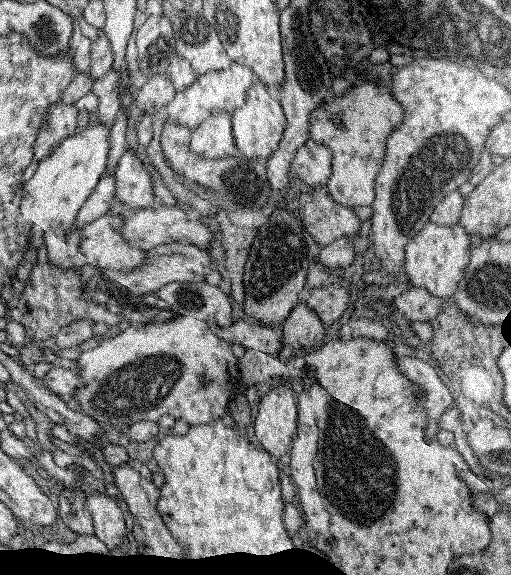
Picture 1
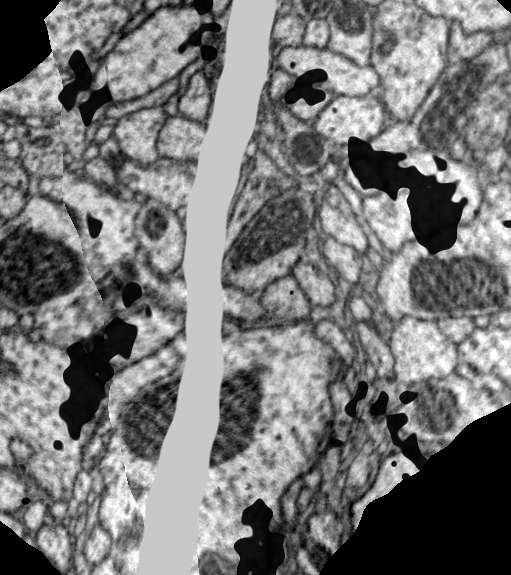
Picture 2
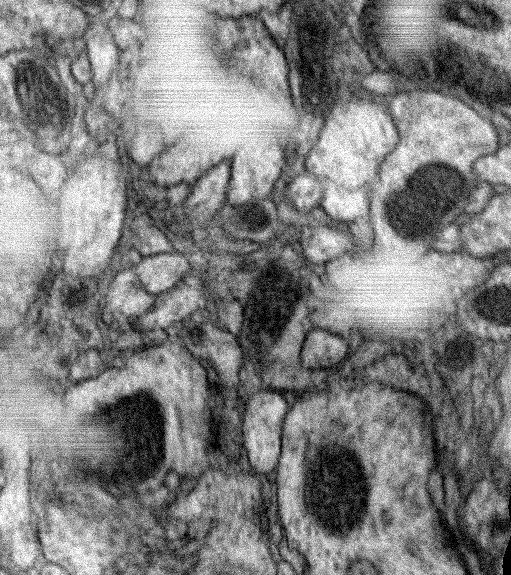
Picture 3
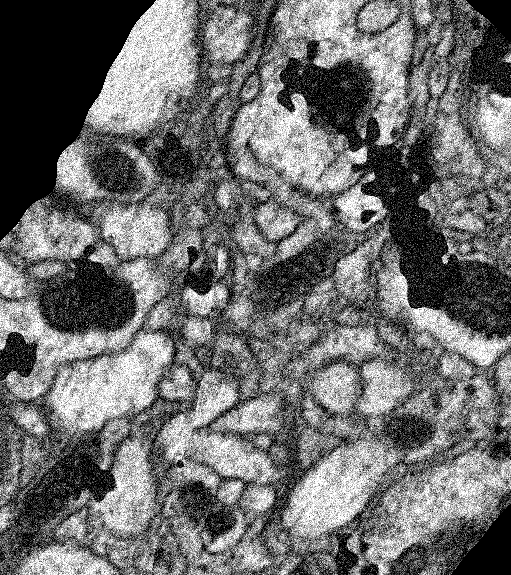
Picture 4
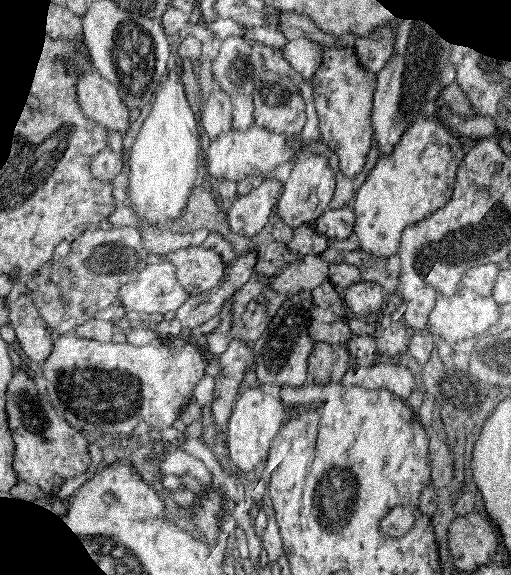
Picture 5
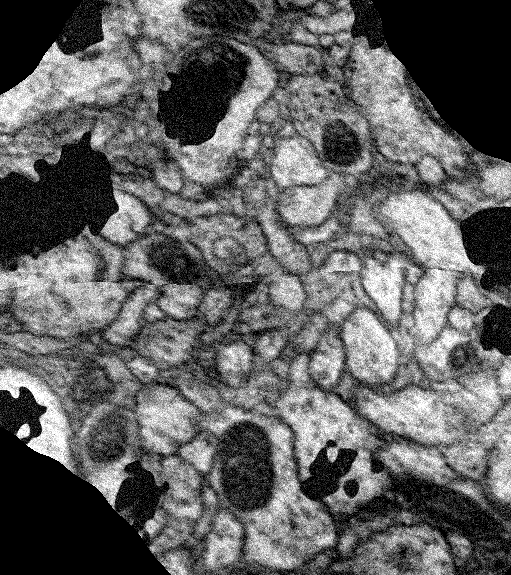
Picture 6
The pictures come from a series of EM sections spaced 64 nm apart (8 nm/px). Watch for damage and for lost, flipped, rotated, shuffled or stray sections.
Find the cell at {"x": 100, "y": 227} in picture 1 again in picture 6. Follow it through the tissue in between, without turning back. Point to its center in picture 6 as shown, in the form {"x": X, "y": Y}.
{"x": 293, "y": 162}

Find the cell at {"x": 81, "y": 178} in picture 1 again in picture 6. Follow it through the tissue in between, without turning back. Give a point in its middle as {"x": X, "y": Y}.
{"x": 425, "y": 228}

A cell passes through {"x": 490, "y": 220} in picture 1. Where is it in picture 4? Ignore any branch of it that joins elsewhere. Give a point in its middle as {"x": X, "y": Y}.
{"x": 43, "y": 232}

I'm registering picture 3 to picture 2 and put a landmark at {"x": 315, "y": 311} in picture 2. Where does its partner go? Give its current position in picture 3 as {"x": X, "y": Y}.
{"x": 351, "y": 341}

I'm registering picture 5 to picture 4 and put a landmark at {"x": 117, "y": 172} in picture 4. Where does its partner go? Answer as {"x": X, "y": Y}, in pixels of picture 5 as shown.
{"x": 510, "y": 357}

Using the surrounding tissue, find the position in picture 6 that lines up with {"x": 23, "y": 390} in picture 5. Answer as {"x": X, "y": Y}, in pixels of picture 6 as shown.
{"x": 241, "y": 17}

